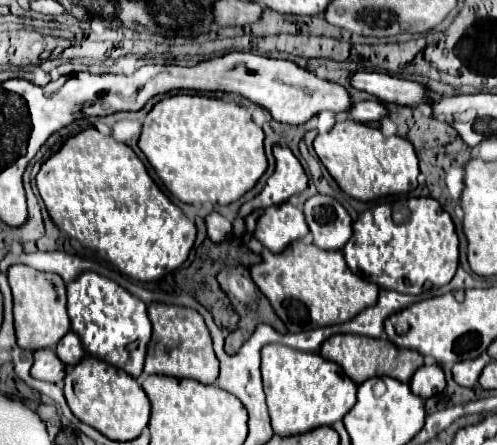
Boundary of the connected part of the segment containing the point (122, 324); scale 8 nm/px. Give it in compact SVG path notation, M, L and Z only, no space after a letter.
M84 272L68 284L68 316L72 332L80 336L82 346L90 356L98 356L100 360L128 372L132 378L140 378L146 344L152 332L146 304L140 298L132 296L106 276Z

